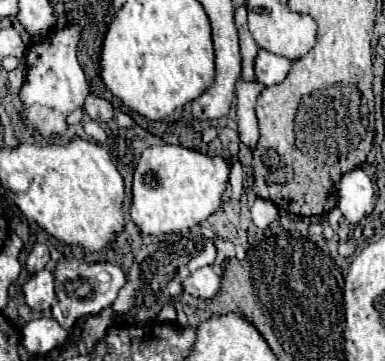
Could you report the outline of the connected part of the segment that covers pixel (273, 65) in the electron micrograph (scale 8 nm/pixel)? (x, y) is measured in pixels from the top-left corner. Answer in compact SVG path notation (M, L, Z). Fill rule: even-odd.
M258 50L258 56L254 60L254 70L256 70L256 80L260 80L264 86L278 84L286 78L292 62L284 56L272 54L268 50Z

